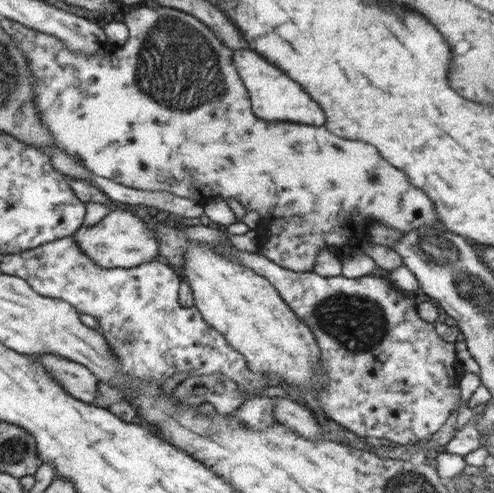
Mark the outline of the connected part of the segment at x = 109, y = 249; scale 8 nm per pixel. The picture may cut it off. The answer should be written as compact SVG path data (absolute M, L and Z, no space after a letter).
M111 211L96 225L92 225L88 229L82 227L73 235L76 238L76 244L80 246L80 250L84 251L84 254L96 266L100 266L104 270L138 267L149 261L156 260L156 255L158 255L158 238L154 237L154 233L148 227L144 227L140 217L132 215L130 211Z

